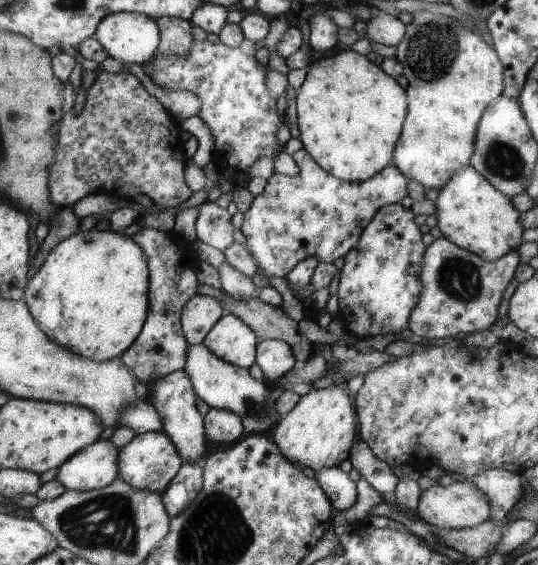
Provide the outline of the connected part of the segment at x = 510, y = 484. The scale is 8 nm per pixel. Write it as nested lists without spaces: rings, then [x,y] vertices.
[[[485,469],[471,478],[471,482],[488,498],[489,521],[504,522],[509,509],[522,494],[522,478],[503,469]]]

